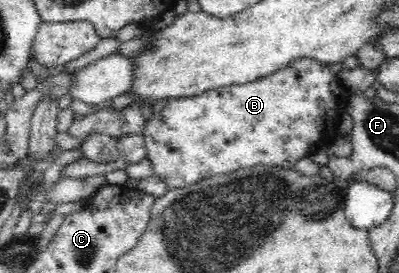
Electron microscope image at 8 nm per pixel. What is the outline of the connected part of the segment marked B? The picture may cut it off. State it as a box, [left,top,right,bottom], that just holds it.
[143,58,340,189]

